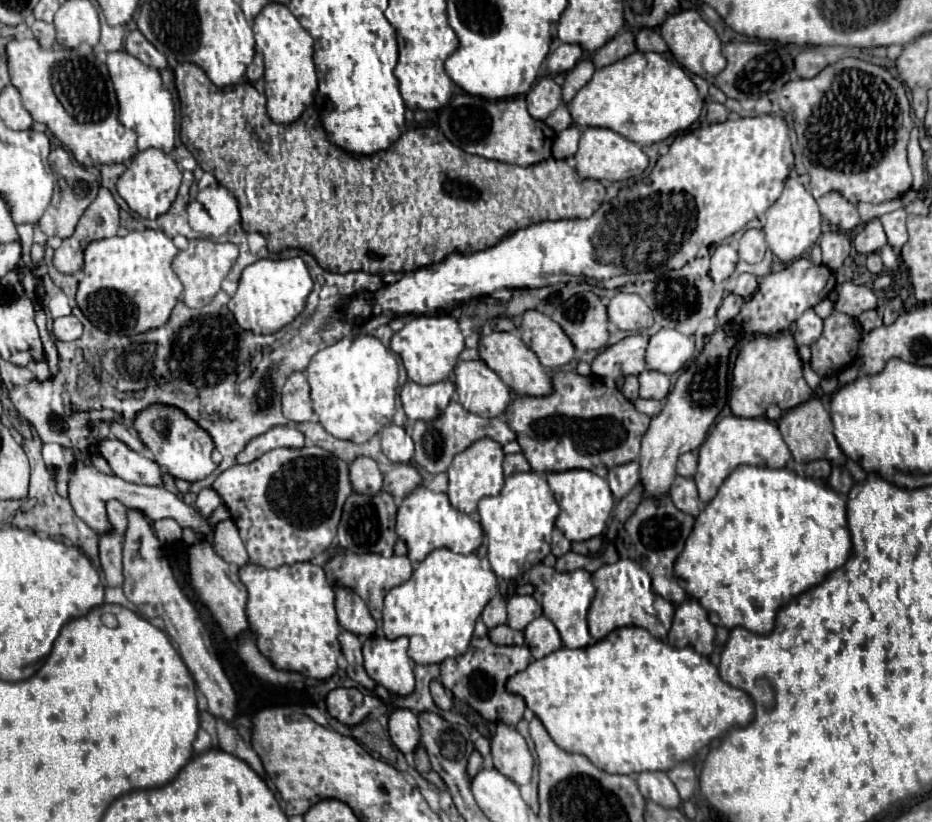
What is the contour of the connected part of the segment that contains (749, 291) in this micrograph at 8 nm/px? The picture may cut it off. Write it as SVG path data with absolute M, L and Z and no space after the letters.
M739 274L737 280L735 280L735 284L733 284L733 292L739 294L739 296L749 298L749 296L755 294L757 286L759 286L757 276L753 276L753 274Z

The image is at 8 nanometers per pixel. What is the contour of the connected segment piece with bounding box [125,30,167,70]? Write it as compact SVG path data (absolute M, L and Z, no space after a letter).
M139 30L129 32L129 40L125 40L125 50L127 50L127 44L129 44L129 54L139 58L141 62L147 62L147 66L155 66L157 70L167 68L165 56L157 52L157 48Z

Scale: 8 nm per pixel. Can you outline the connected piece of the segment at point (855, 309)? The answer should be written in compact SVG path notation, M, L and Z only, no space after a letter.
M853 282L837 284L837 302L835 308L849 316L859 316L865 310L877 308L877 296L869 286L857 286Z

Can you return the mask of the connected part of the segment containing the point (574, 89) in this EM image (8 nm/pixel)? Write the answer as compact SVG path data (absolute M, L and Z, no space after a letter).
M581 60L577 62L577 66L565 76L565 84L563 84L563 102L569 102L593 76L595 72L595 64L591 60Z

